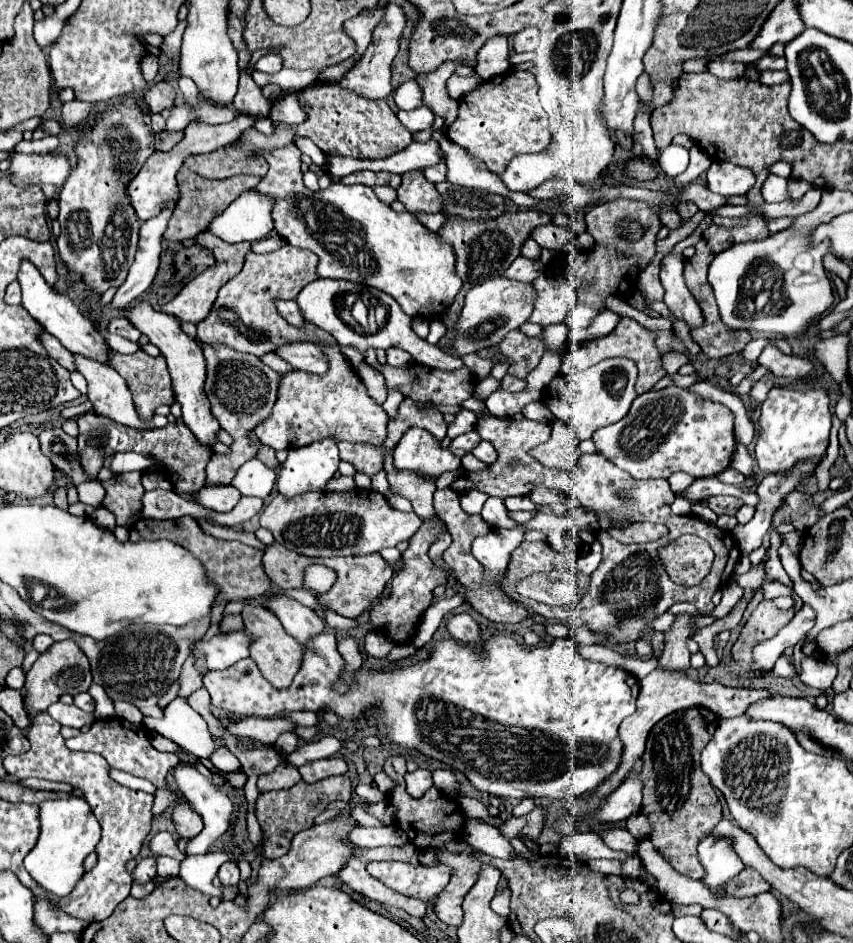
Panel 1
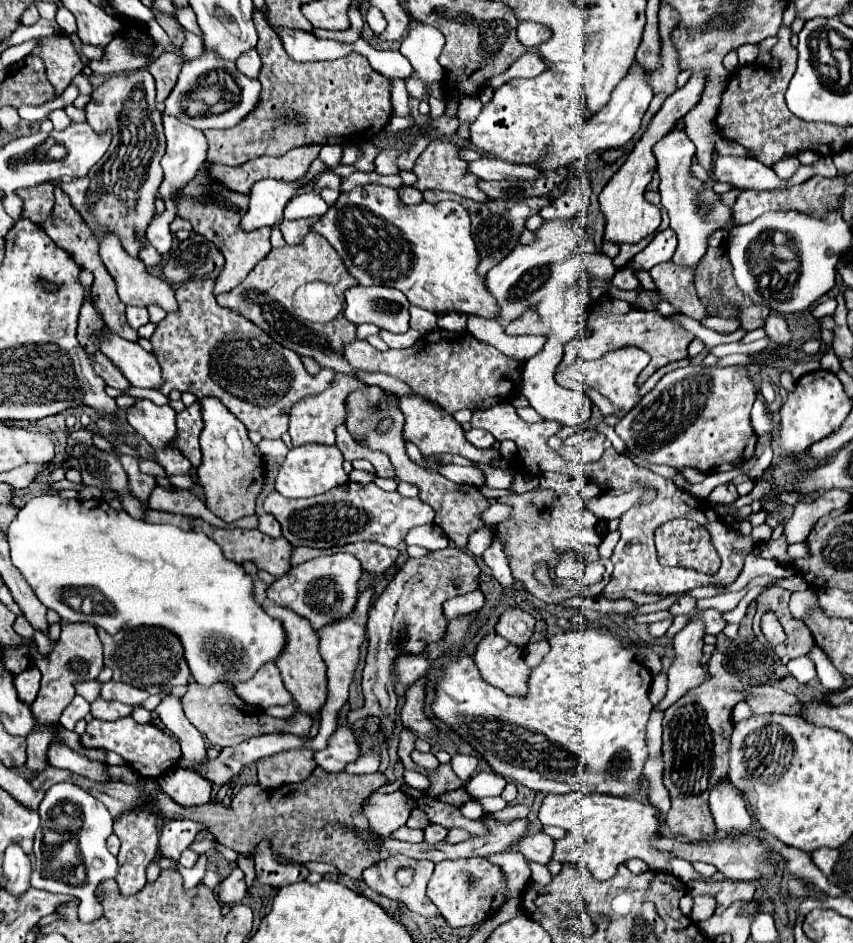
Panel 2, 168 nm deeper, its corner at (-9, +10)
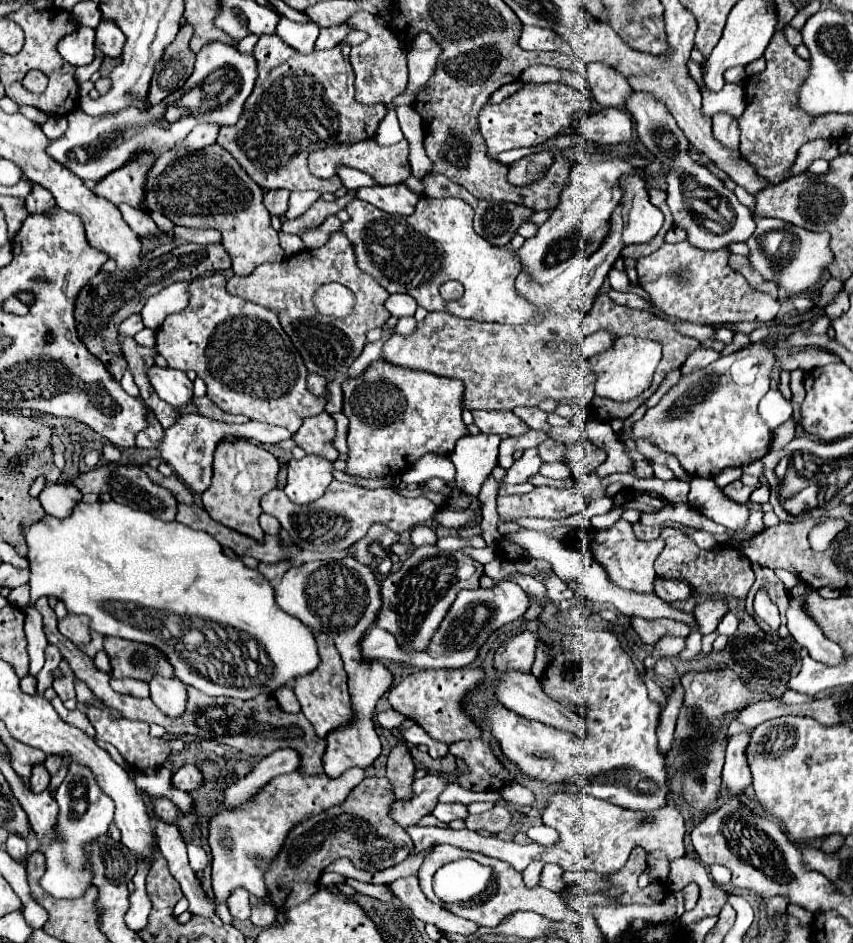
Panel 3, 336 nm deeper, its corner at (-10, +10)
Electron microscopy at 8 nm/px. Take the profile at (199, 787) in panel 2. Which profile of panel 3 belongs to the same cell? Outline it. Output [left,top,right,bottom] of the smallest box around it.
[172,765,204,791]

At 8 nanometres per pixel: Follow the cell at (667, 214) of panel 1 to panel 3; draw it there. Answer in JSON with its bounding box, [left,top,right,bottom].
[626,93,756,251]

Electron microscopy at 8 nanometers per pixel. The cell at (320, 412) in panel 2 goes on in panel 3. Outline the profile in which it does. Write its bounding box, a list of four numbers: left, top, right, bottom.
[292,411,338,461]

